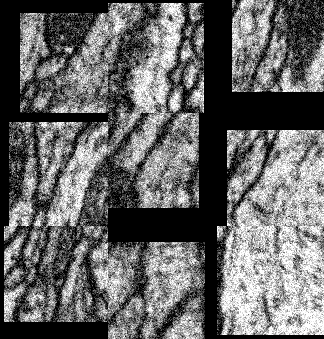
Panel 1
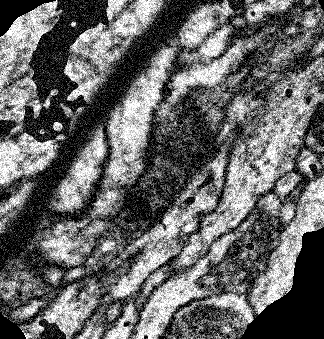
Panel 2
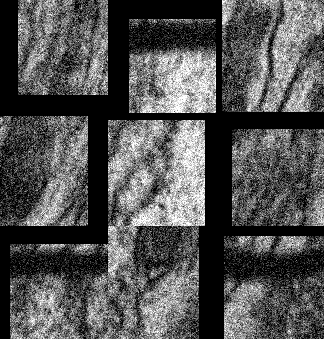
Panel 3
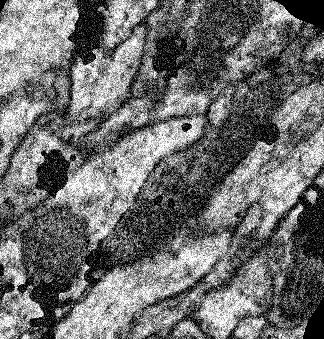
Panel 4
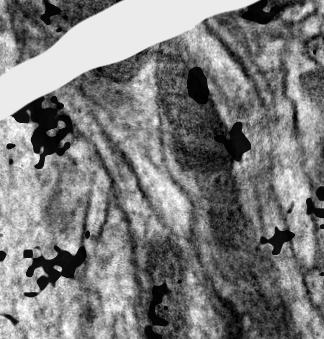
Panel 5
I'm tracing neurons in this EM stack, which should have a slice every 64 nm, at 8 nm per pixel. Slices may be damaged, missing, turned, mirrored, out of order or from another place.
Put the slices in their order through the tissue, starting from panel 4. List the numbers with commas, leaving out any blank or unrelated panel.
4, 5, 3, 2, 1

